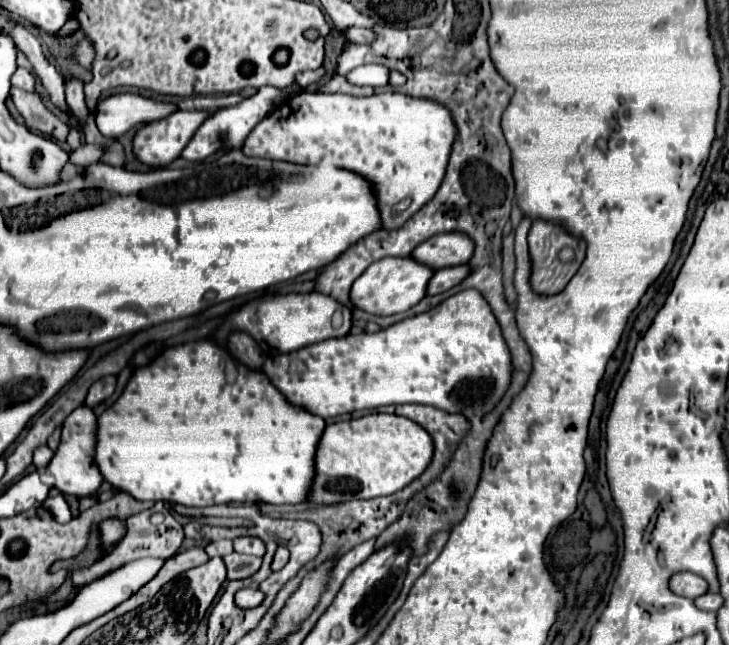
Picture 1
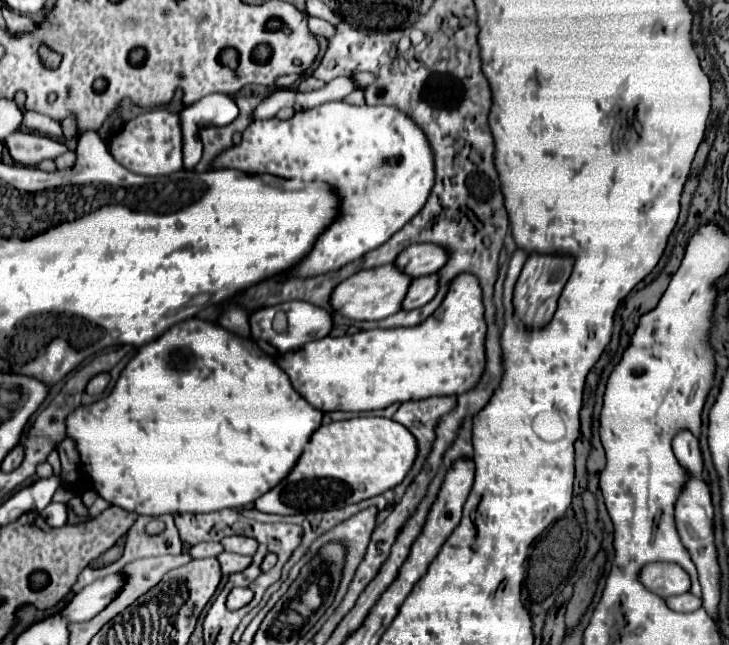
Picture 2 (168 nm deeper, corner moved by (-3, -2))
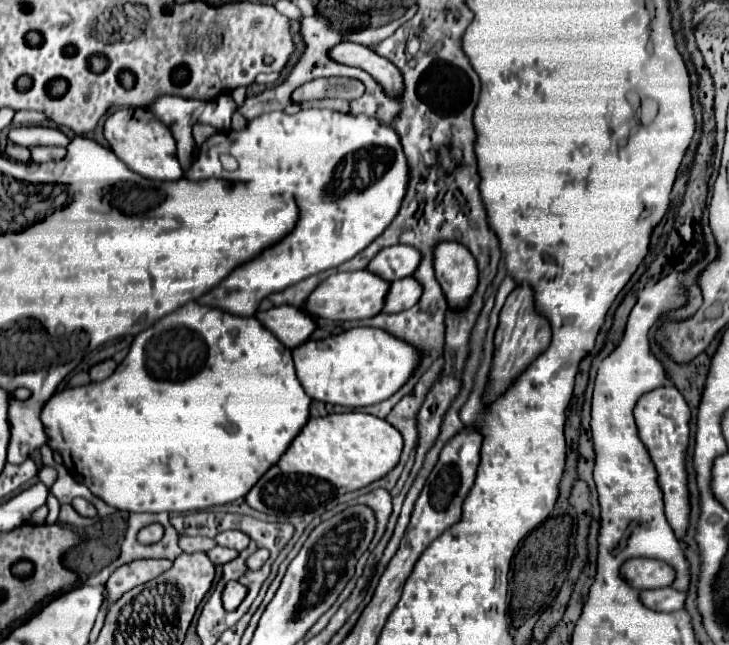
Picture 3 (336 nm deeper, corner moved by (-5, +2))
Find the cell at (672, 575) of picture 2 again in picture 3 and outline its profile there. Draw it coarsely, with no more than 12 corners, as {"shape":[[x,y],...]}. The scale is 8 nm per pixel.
{"shape":[[631,558],[621,568],[637,590],[671,586],[675,570],[655,558]]}

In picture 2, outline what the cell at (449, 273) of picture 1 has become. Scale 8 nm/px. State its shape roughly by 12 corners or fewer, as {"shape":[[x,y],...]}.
{"shape":[[437,274],[413,278],[405,304],[415,310],[437,294]]}

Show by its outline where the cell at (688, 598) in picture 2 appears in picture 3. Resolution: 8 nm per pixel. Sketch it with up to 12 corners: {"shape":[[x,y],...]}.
{"shape":[[675,588],[641,592],[647,608],[675,612],[685,606],[685,594]]}

